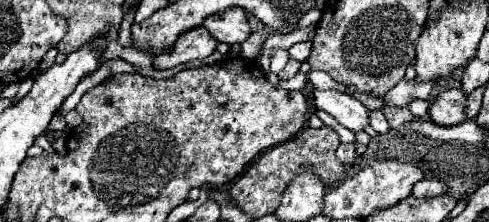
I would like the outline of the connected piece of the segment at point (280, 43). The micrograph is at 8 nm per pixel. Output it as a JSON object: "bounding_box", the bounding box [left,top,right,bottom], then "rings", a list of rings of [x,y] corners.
{"bounding_box":[259,27,316,74],"rings":[[[316,27],[309,29],[301,29],[301,31],[293,31],[293,33],[270,35],[263,45],[263,54],[259,60],[259,65],[265,74],[270,72],[270,57],[273,51],[289,50],[299,41],[311,41],[315,35]]]}

